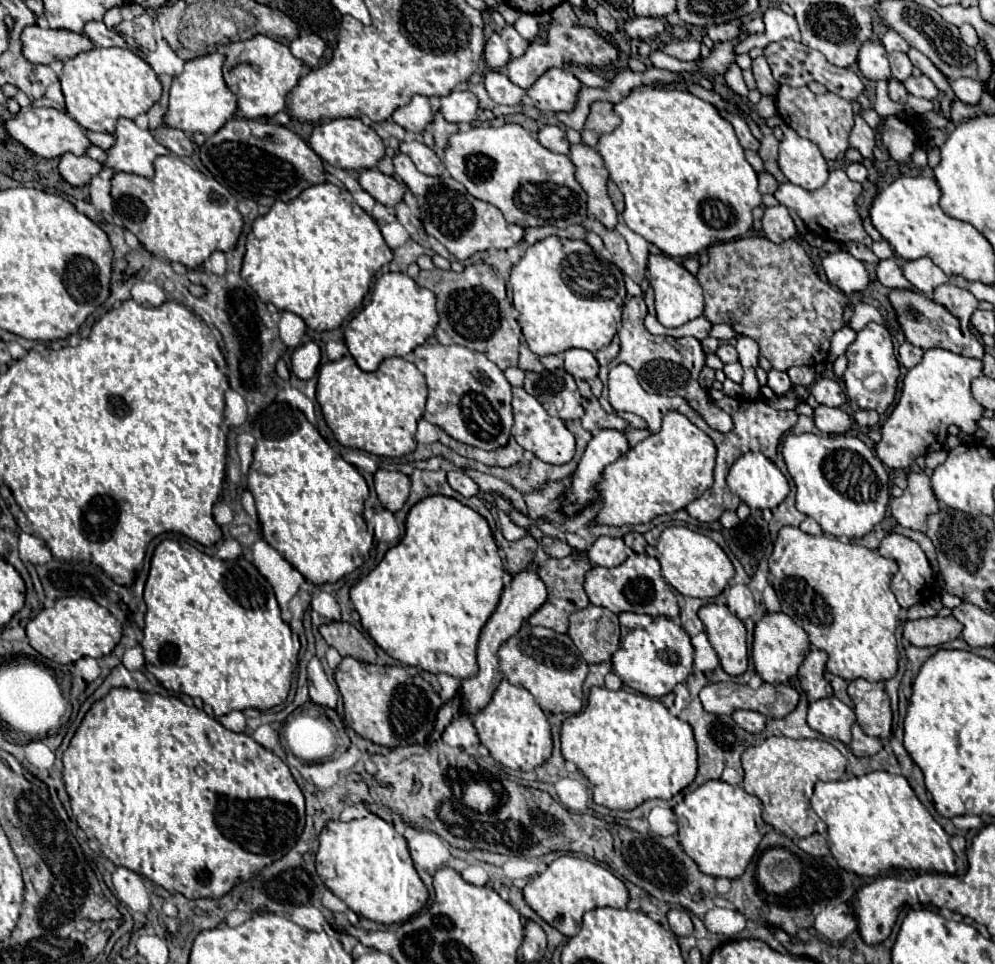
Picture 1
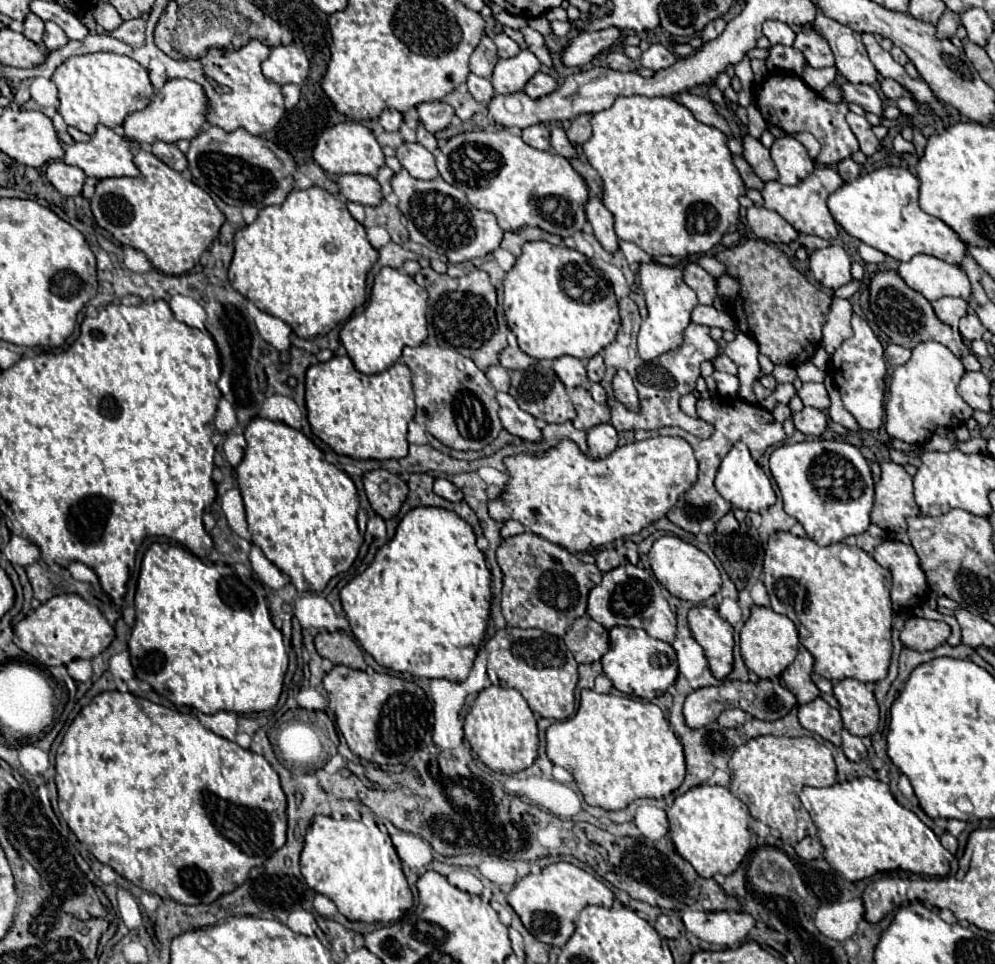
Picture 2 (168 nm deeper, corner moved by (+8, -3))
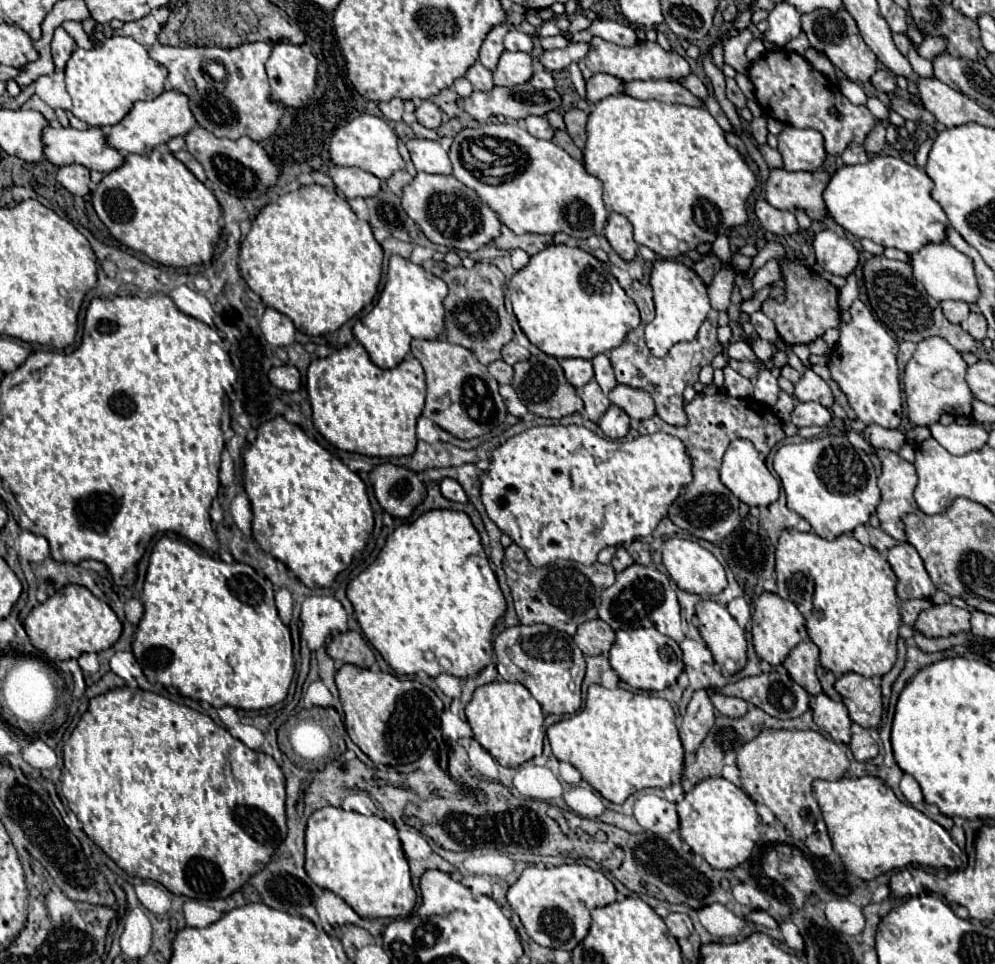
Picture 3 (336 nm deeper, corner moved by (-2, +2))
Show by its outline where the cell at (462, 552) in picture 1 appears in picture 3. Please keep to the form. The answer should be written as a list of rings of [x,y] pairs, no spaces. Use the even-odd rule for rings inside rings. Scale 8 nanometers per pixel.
[[[458,510],[424,512],[412,524],[398,526],[386,538],[378,558],[348,584],[346,594],[362,632],[390,668],[398,674],[426,672],[432,678],[440,673],[468,678],[486,668],[493,652],[492,630],[506,610],[506,600],[480,542],[480,534],[470,516]],[[426,652],[432,652],[434,660],[426,660]]]

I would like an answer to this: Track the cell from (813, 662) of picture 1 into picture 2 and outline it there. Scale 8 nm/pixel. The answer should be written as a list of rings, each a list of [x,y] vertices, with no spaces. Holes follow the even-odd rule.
[[[800,645],[796,659],[782,673],[786,687],[796,695],[798,703],[808,703],[818,697],[818,687],[810,679],[812,667],[814,667],[814,657],[808,653],[808,649]]]

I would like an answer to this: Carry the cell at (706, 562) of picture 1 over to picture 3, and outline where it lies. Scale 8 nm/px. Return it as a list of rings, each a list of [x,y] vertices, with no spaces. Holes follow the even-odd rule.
[[[668,538],[662,544],[662,558],[664,566],[670,574],[670,578],[678,584],[678,588],[690,592],[690,594],[720,594],[726,588],[726,572],[724,566],[716,560],[716,556],[700,546],[694,540],[686,538]]]

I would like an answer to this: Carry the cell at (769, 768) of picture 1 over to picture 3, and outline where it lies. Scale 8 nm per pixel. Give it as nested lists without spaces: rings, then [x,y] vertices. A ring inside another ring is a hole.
[[[762,730],[738,752],[742,790],[754,802],[766,804],[784,828],[798,840],[806,840],[812,832],[826,831],[822,812],[810,790],[812,782],[816,778],[840,780],[848,766],[850,762],[838,744],[814,730]]]

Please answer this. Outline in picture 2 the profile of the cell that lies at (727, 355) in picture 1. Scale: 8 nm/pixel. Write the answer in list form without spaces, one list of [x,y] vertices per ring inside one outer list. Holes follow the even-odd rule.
[[[720,353],[712,363],[714,363],[714,367],[716,367],[718,371],[726,371],[726,373],[730,373],[730,375],[736,375],[736,373],[738,373],[738,371],[736,371],[736,365],[734,365],[724,353]]]

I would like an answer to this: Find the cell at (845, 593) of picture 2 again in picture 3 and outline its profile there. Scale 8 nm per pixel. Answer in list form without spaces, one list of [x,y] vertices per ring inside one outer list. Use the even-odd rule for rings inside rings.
[[[784,530],[776,548],[776,580],[778,594],[796,604],[806,618],[810,640],[820,648],[820,664],[832,670],[836,676],[856,672],[866,678],[884,676],[896,662],[896,640],[900,629],[900,610],[896,596],[896,574],[888,560],[872,548],[864,546],[850,534],[836,540],[824,540],[818,534],[804,534],[798,530]]]

